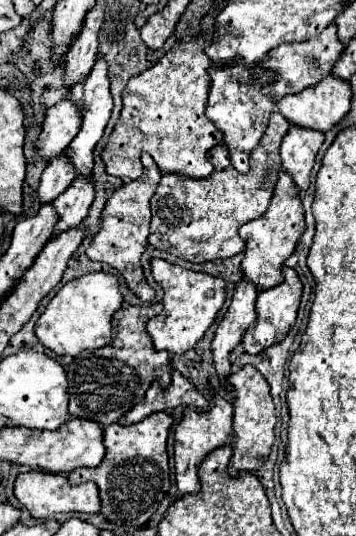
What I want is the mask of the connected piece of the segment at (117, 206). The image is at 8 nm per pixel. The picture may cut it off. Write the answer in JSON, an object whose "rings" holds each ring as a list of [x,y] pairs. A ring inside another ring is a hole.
{"rings":[[[143,154],[141,158],[143,162],[143,176],[139,180],[131,180],[129,184],[123,184],[121,188],[117,188],[113,192],[113,196],[107,200],[105,208],[103,208],[103,216],[101,216],[101,228],[99,232],[93,236],[91,246],[87,248],[87,258],[89,260],[99,260],[105,262],[109,266],[113,266],[115,270],[119,270],[127,282],[127,288],[141,298],[143,302],[151,302],[155,296],[155,290],[145,282],[143,276],[143,268],[141,268],[141,254],[147,248],[147,236],[149,236],[149,218],[151,218],[151,210],[149,210],[149,200],[155,194],[155,188],[159,184],[159,168],[153,162],[153,158],[149,154]]]}

